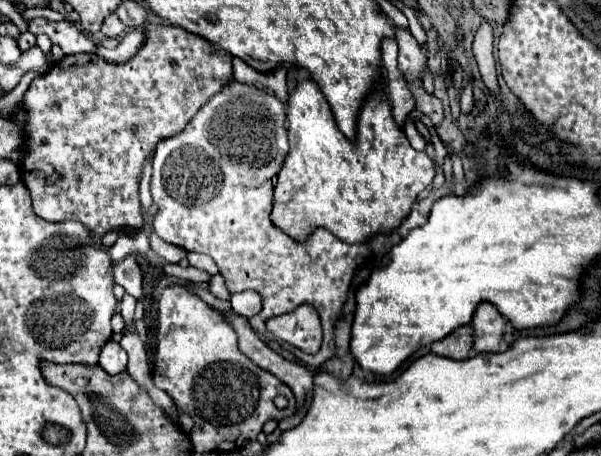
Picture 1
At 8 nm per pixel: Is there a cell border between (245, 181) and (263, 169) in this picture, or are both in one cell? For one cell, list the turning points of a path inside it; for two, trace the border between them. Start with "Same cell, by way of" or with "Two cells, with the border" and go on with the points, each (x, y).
Same cell, by way of (258, 182)

